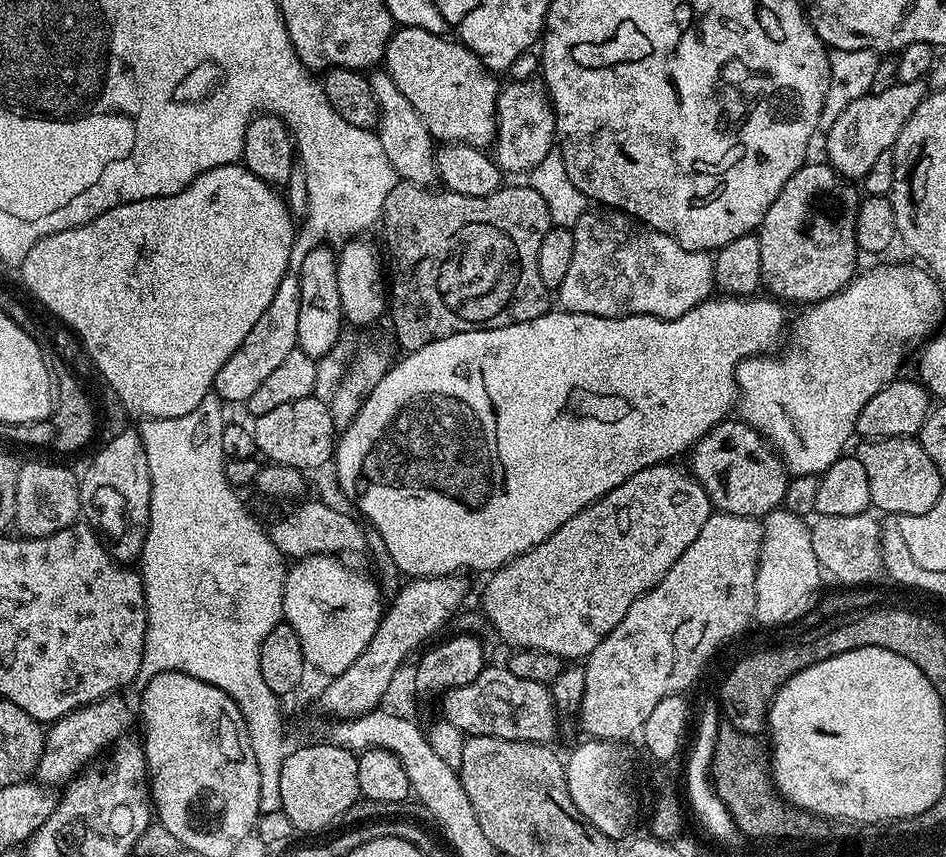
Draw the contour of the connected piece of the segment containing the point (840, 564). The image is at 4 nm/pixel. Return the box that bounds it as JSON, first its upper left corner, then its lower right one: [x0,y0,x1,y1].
[810,512,884,586]

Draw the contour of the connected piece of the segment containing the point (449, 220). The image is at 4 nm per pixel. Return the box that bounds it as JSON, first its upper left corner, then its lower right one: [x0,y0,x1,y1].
[382,182,554,342]

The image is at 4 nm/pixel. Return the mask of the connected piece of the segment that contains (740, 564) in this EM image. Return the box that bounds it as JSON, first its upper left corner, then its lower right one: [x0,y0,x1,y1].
[578,511,764,742]

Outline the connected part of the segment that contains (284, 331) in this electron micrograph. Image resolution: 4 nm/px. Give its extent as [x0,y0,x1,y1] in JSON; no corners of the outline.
[212,274,302,405]

